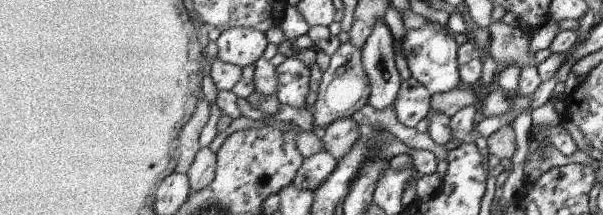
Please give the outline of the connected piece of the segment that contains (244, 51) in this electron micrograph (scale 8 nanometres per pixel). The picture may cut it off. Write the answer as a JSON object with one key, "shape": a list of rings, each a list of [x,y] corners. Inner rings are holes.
{"shape":[[[233,27],[221,31],[216,44],[218,47],[217,59],[243,69],[251,64],[255,65],[263,57],[263,52],[269,42],[264,32],[260,30]]]}

